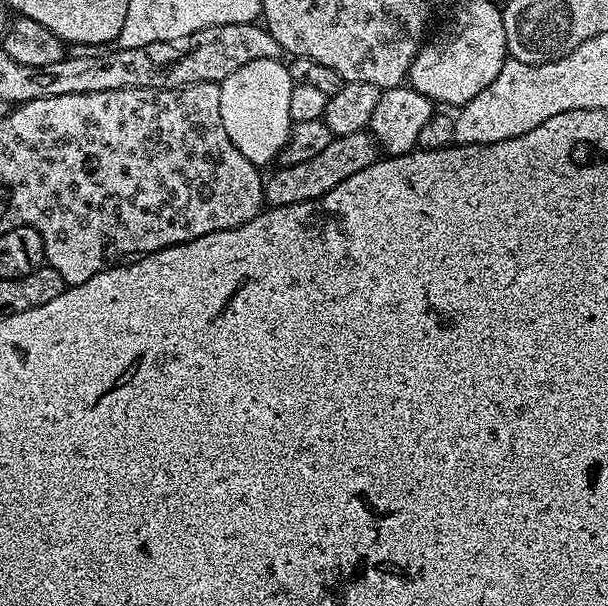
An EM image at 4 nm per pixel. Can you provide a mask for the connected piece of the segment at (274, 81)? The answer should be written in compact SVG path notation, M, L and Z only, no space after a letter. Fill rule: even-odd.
M277 58L252 60L252 64L244 64L244 68L236 68L232 76L220 83L220 120L224 120L224 132L228 132L228 140L240 148L240 152L253 166L265 168L269 162L277 159L278 153L290 139L290 113L288 107L292 100L292 88L295 86L290 67L285 61Z

